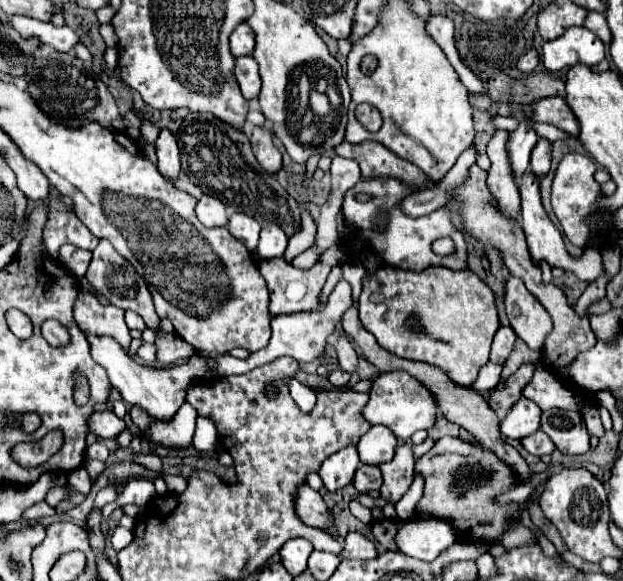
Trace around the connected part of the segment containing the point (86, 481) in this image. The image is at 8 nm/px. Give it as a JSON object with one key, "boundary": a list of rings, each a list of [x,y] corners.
{"boundary":[[[80,467],[80,469],[76,469],[74,473],[70,473],[70,479],[68,479],[68,483],[70,485],[74,485],[80,493],[90,493],[90,477],[88,477],[88,471],[84,469],[84,467]]]}

